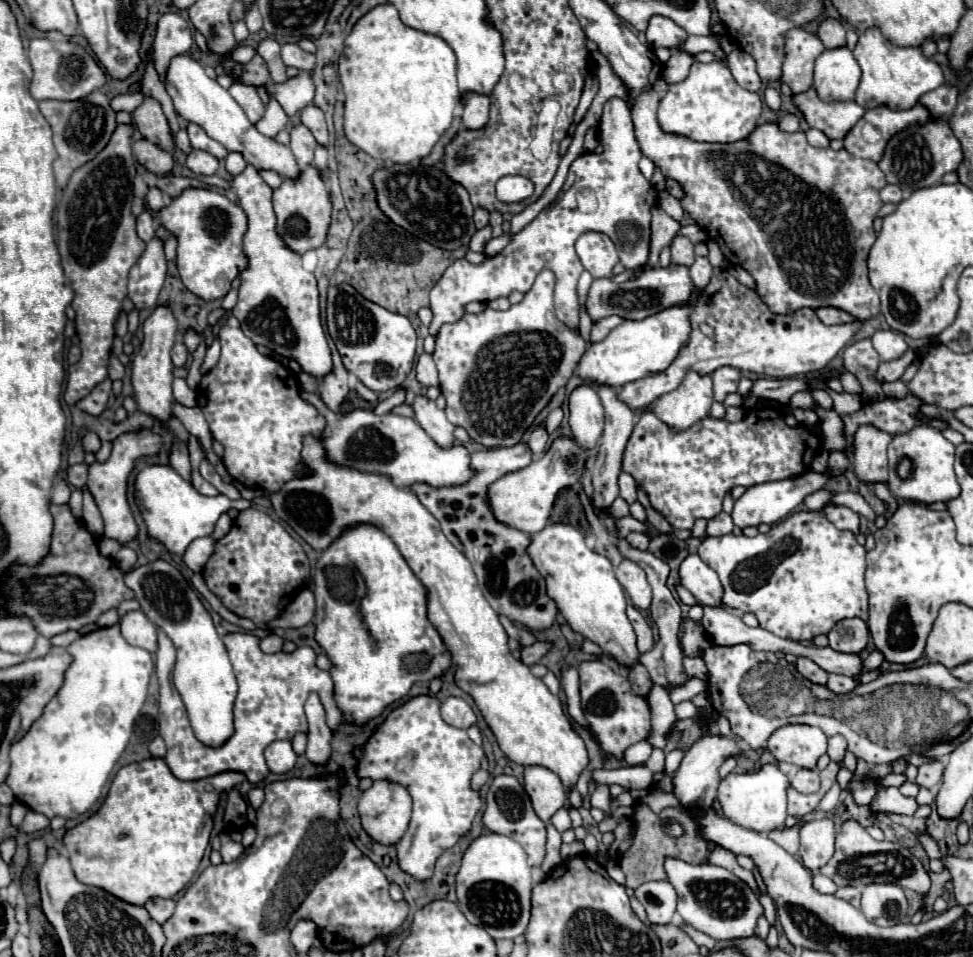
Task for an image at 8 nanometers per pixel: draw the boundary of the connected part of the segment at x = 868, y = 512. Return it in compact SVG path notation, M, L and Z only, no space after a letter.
M845 492L845 494L835 494L831 502L833 502L833 504L843 504L843 506L847 506L847 508L855 510L857 514L865 516L867 520L875 520L875 518L877 518L877 516L875 516L875 512L871 510L871 506L869 506L869 504L867 504L867 502L863 500L863 496L855 494L855 492Z

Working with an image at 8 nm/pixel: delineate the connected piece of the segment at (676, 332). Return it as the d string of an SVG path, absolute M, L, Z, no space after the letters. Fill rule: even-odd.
M697 256L689 272L695 284L695 296L691 296L687 304L679 308L665 308L663 312L657 312L655 316L647 316L643 320L625 320L623 324L613 328L605 340L591 344L591 348L583 354L577 366L579 376L585 380L595 380L599 384L621 388L623 384L667 370L675 360L675 356L679 356L683 344L687 344L689 340L691 334L689 316L693 308L693 298L699 298L703 294L703 288L709 284L709 278L713 274L713 266L705 256Z

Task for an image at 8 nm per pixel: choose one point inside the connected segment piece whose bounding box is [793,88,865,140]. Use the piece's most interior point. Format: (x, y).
(836, 119)

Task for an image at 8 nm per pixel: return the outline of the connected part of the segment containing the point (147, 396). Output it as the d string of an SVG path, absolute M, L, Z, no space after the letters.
M155 306L151 316L143 322L143 344L133 358L133 388L135 388L135 402L141 412L149 412L159 420L167 420L171 416L171 382L173 382L173 362L171 362L171 348L177 340L177 320L167 306Z

